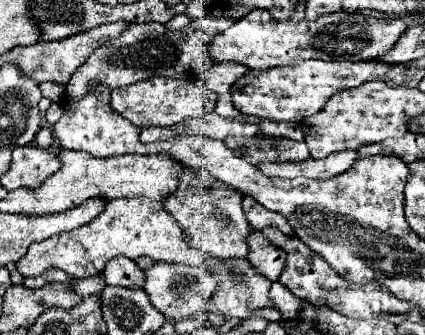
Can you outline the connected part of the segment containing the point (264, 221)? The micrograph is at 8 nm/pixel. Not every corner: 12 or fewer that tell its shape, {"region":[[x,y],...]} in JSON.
{"region":[[243,197],[243,211],[257,231],[277,227],[295,235],[281,213],[269,213],[253,197]]}

